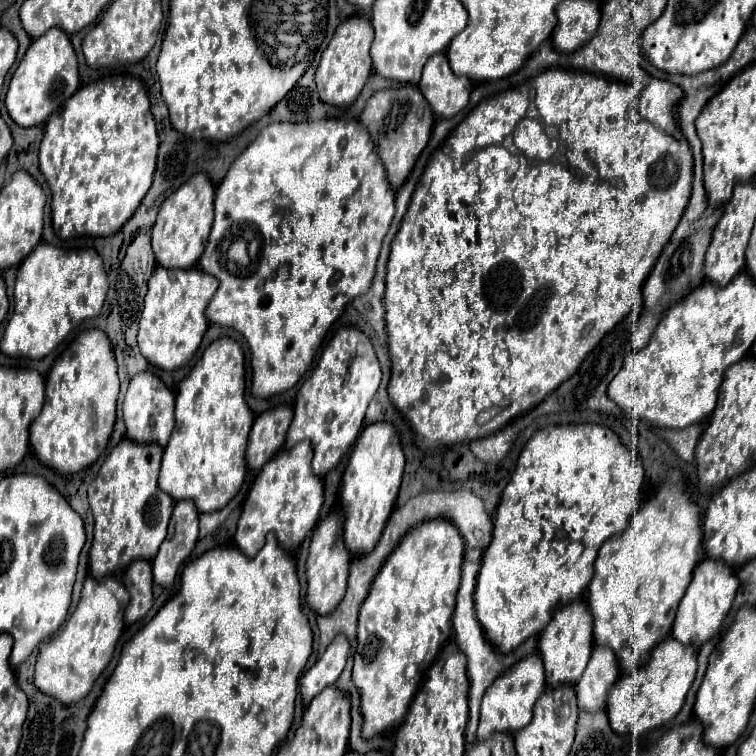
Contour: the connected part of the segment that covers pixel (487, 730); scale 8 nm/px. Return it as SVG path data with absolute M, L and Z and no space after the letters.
M529 654L515 666L511 666L491 688L487 688L483 702L481 702L481 720L477 738L485 740L495 732L517 732L519 728L527 726L531 722L531 708L535 700L541 696L545 688L545 676L543 676L543 660L539 660L539 654Z

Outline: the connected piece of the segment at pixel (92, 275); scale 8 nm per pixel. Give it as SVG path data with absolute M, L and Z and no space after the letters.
M41 242L17 270L15 310L5 326L1 352L7 356L43 358L79 322L101 312L107 296L107 274L101 256L93 248L63 250Z

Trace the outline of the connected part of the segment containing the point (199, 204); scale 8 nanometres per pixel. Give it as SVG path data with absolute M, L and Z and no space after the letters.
M195 174L161 204L157 222L151 232L151 244L159 266L171 270L197 266L213 224L213 200L215 200L215 186L209 180L209 176Z

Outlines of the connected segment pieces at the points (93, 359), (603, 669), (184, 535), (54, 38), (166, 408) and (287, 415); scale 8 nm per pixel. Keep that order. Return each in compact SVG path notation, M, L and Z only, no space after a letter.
M101 330L83 332L71 348L55 360L47 376L43 410L29 428L31 444L41 462L61 474L75 474L93 464L113 432L117 394L117 362L107 334Z
M595 644L591 660L575 684L577 704L581 710L595 712L605 708L607 692L619 678L619 664L615 664L615 654L609 648L599 648Z
M191 500L175 502L175 512L171 516L167 538L159 546L153 558L153 582L159 586L173 586L181 564L189 558L195 548L199 534L199 512Z
M51 28L31 42L27 54L17 66L9 84L9 92L5 96L5 108L19 126L27 128L45 124L47 116L55 112L77 88L79 88L77 56L71 46L71 40L61 28Z
M139 372L131 378L125 402L123 402L123 418L127 424L127 436L139 442L157 442L159 446L167 446L167 440L173 432L173 408L175 394L161 382L159 376L151 372Z
M287 404L265 410L255 418L247 448L247 464L251 470L261 470L263 464L283 448L291 420L293 410Z

